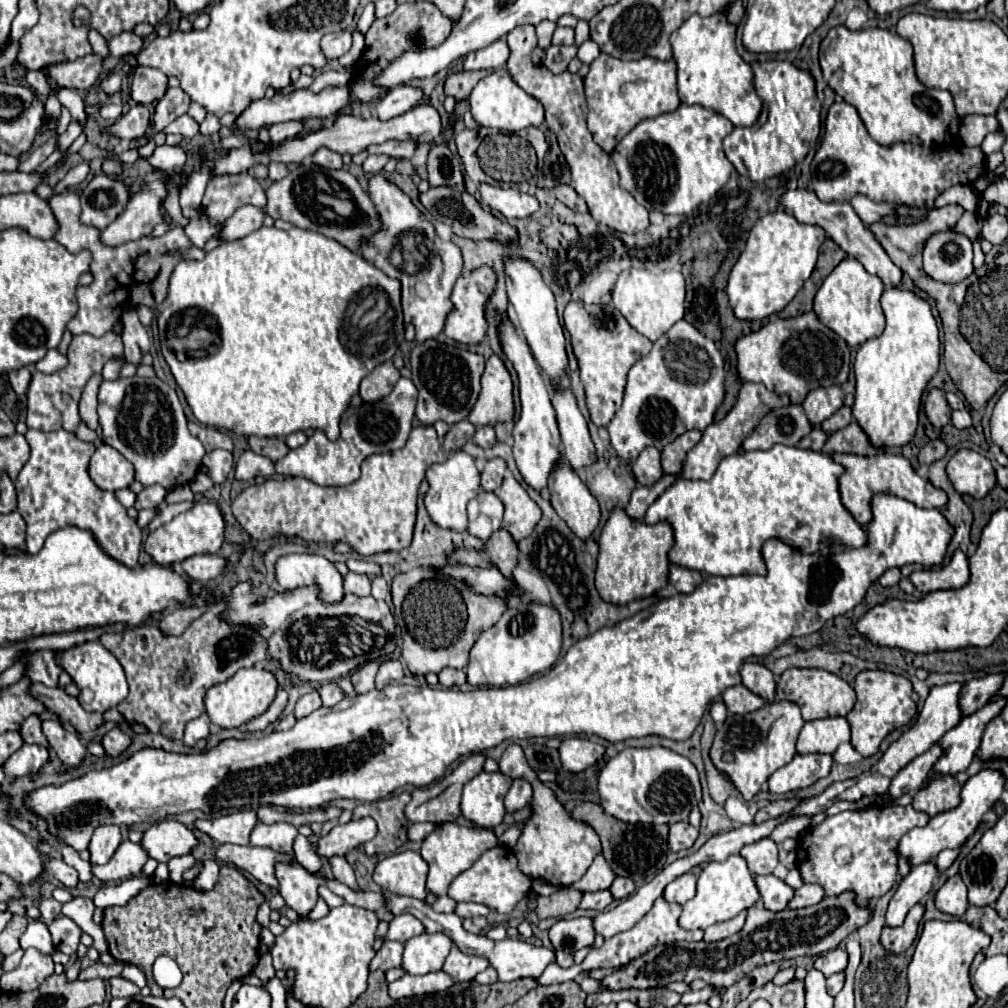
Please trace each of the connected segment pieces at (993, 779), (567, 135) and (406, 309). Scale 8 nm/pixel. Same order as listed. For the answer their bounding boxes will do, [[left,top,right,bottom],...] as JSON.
[[899,768,1005,864],[505,26,649,234],[359,174,463,342]]

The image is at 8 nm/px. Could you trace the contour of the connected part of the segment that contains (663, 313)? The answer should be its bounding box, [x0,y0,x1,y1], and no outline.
[613,268,685,342]

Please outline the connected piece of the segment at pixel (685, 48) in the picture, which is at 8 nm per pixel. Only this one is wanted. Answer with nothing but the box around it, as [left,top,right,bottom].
[671,12,761,126]

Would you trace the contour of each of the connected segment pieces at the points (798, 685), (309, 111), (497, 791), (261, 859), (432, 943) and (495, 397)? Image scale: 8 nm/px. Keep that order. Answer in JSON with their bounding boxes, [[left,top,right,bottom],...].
[[777,668,855,720],[233,86,349,130],[461,772,513,828],[217,844,295,888],[403,934,453,974],[469,354,513,426]]

